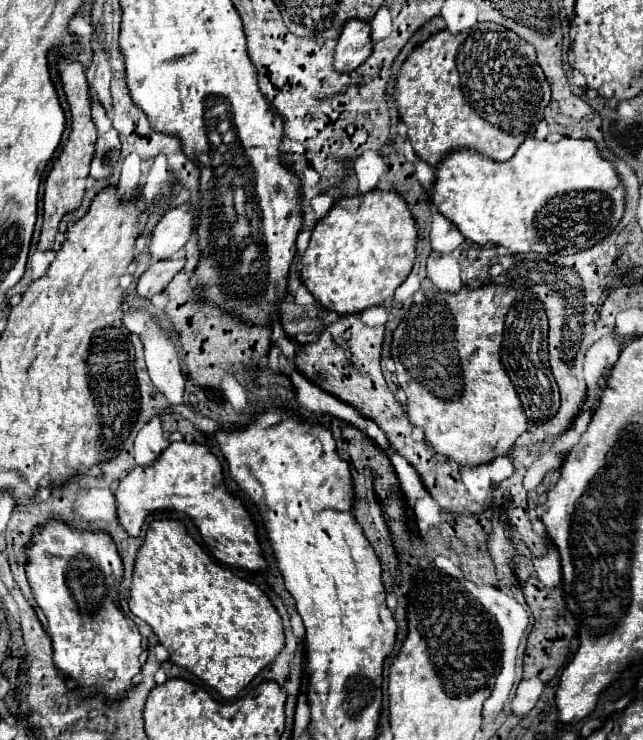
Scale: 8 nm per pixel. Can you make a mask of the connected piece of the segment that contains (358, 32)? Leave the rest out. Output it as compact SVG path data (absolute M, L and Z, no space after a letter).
M354 18L352 22L348 22L348 26L344 26L338 38L338 46L334 54L336 70L340 72L356 70L372 54L372 48L374 46L370 38L370 24Z

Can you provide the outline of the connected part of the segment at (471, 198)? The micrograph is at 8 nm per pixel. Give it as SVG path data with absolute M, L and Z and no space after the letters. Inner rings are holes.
M526 138L508 162L492 162L476 150L454 150L446 154L446 160L436 166L434 188L430 196L436 210L446 216L466 240L478 244L498 244L512 254L536 252L536 254L576 254L588 250L596 242L604 240L620 222L624 214L624 186L620 184L612 164L600 158L592 140L562 138L558 142Z

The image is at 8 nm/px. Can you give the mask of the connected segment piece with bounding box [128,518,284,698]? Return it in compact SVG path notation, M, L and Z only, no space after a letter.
M174 518L154 520L150 524L144 544L136 554L128 604L132 614L154 630L174 664L196 674L224 698L238 696L252 682L252 678L284 648L282 618L268 596L256 584L238 578L230 568L216 562L188 534L184 522Z

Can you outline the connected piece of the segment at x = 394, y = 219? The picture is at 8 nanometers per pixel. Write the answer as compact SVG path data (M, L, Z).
M376 188L372 190L372 194L340 198L312 230L310 246L302 254L302 282L322 308L338 312L340 316L358 314L360 310L366 310L370 306L388 304L394 296L394 290L410 274L412 262L416 258L416 240L416 220L412 218L408 204L398 192L386 192Z

